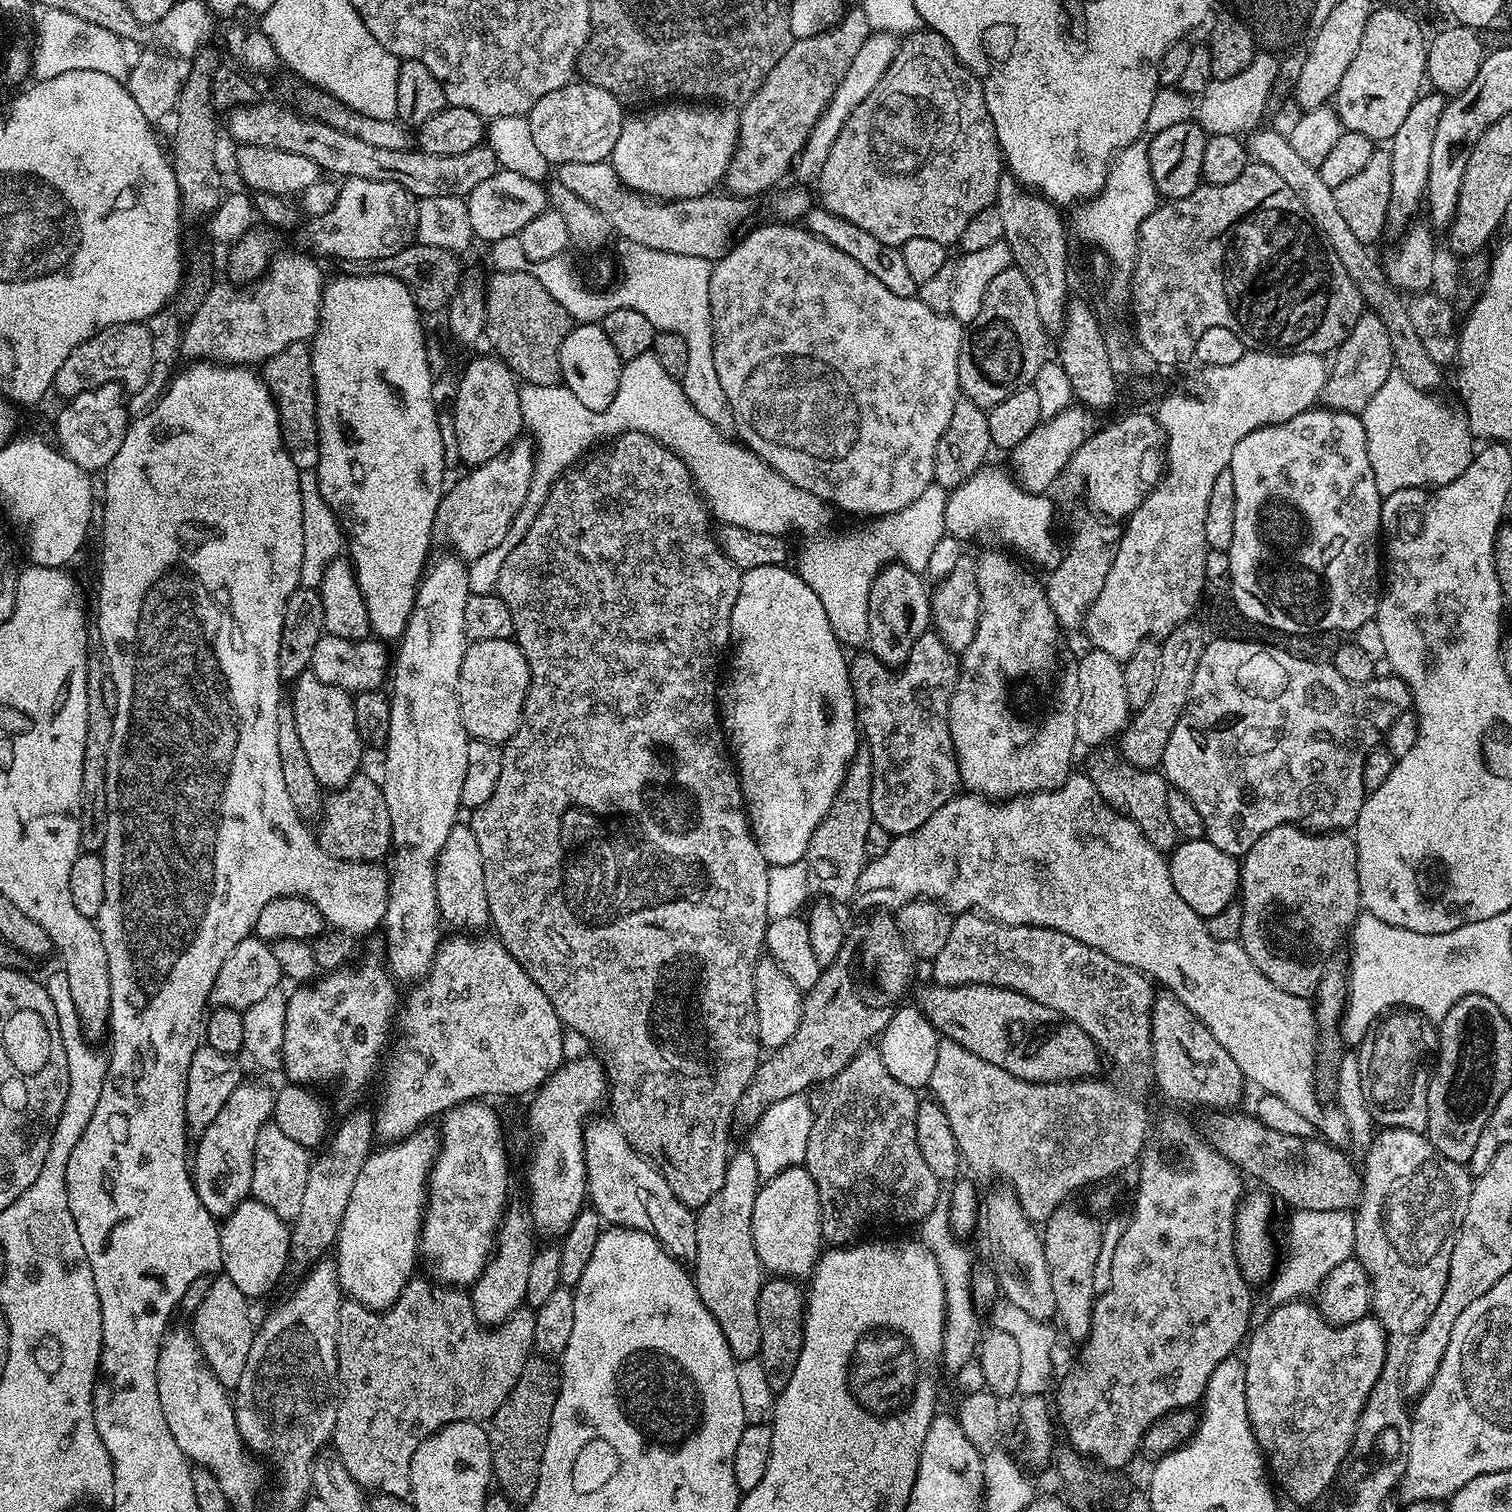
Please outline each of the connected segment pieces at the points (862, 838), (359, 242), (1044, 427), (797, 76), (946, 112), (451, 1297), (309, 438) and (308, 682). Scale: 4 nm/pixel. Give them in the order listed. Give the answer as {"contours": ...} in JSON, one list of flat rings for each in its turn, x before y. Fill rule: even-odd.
{"contours":[[[867,747,856,749,856,756,848,765,842,786,838,786,838,794,834,794,834,802,830,810,826,810,826,818,818,822,818,830,808,843,808,891,817,897,833,902,853,899,856,896,858,878,862,874,866,861,866,833,872,825,872,807,870,806,870,790,872,789,872,756]],[[347,177,339,185,333,208,326,214,304,220,299,247,317,257,336,256,344,252,348,260,383,262,416,240,417,201,417,197,411,196,393,180,374,182,370,178]],[[1070,406,1058,414,1047,417,1038,427,1018,446,1011,449,1012,456,1011,471,1020,487,1028,492,1047,493,1053,487,1053,484,1059,479,1064,467,1070,462,1072,455,1082,446,1082,442,1089,440,1098,430,1097,413,1092,409,1083,406]],[[853,6,845,11,834,27,814,34,814,38,792,41,790,50,778,58,778,66,766,74,760,89,739,109,736,149,723,178,731,195,741,198,756,196,793,171,794,161,808,141,814,122,822,110,826,110,850,62,872,33,863,8]],[[921,30,903,37,902,43,897,47,894,62,890,62,878,86,874,86,874,90,866,94,862,106,858,106,858,110,850,114,846,126,842,126,838,138,834,138,834,146,830,146,830,155,826,157,826,166,822,166,822,174,818,181,818,187,820,187,818,204,819,207,830,210,830,214,836,214,838,218,846,218,846,222,854,222,858,230,866,230,866,234,874,234,878,242,899,246,910,242,910,238,931,238,932,241,942,242,946,246,956,246,959,245,962,230,966,230,970,218,974,218,974,214,982,214,982,210,995,205,1001,175,1000,144,996,140,990,110,986,110,986,98,980,79,956,57,954,50,946,42,946,38,942,38,937,32,931,30]],[[419,1278,409,1280,397,1300,382,1312,376,1312,373,1308,367,1308,358,1301,349,1299,345,1299,340,1306,340,1329,336,1339,338,1399,336,1401,336,1421,330,1444,342,1458,342,1466,346,1466,346,1470,350,1470,350,1478,354,1478,354,1482,372,1494,407,1497,412,1490,410,1466,414,1462,414,1450,418,1450,418,1446,422,1446,422,1442,426,1438,430,1438,430,1434,446,1427,447,1424,463,1420,491,1421,498,1406,502,1406,502,1402,506,1402,510,1390,514,1390,518,1378,522,1378,522,1370,526,1366,529,1356,534,1352,535,1311,521,1310,513,1314,506,1322,495,1326,485,1326,478,1322,478,1318,474,1314,472,1297,467,1291,456,1286,437,1286,431,1279,429,1280,419,1280]],[[294,342,262,365,264,385,276,403,280,415,280,429,290,462,301,472,310,472,318,462,318,434,316,433,316,387,312,369,312,349,305,342],[264,371,264,372,263,372]],[[310,670,303,672,291,688,294,726,298,730,302,747,306,750,306,762,310,762,314,778,320,783,321,789,344,788,361,771,360,759,366,751,365,742,358,734,358,726,354,722,353,697,344,688,318,682,318,678]]]}

